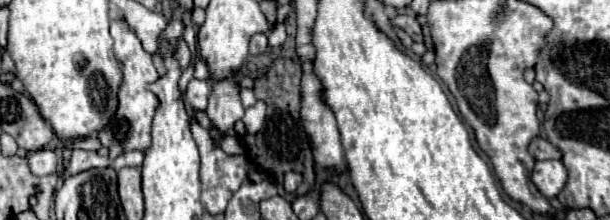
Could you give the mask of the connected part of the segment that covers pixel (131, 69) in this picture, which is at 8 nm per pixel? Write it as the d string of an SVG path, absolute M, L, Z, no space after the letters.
M113 21L111 23L111 37L115 41L113 51L115 57L121 63L123 69L123 81L119 87L119 107L115 111L115 117L109 125L105 125L101 131L97 131L99 143L109 149L109 159L115 159L121 153L127 151L147 151L151 143L151 121L155 115L155 109L159 107L159 99L155 93L147 91L147 85L155 83L159 79L157 69L153 67L151 55L141 47L141 41L131 31L131 27L125 21Z

